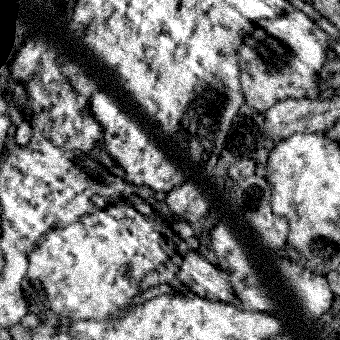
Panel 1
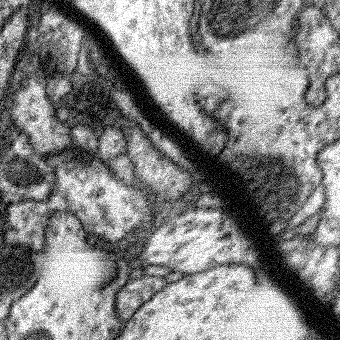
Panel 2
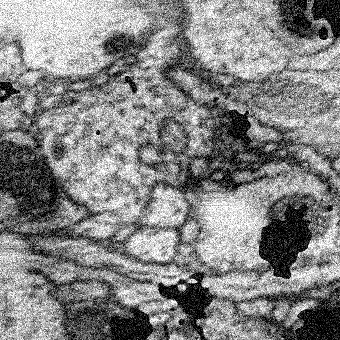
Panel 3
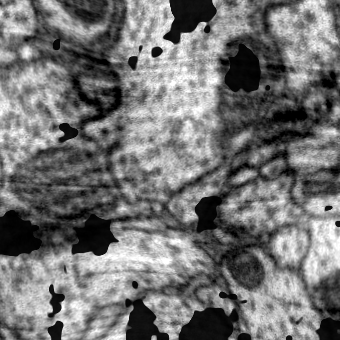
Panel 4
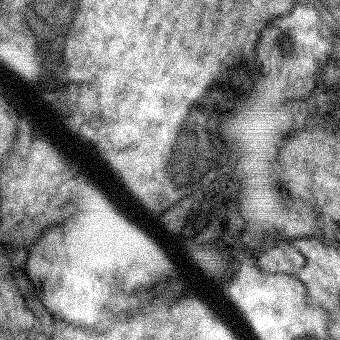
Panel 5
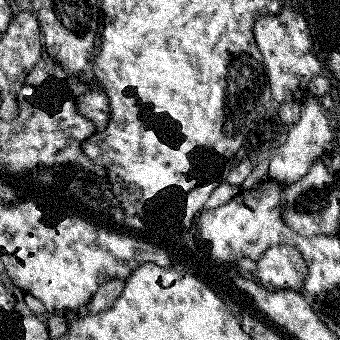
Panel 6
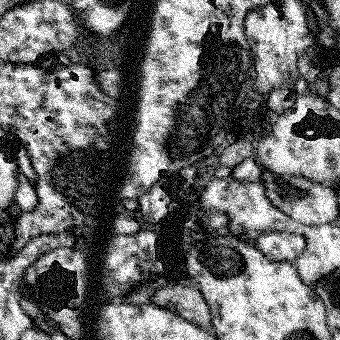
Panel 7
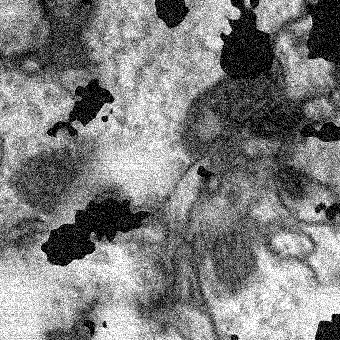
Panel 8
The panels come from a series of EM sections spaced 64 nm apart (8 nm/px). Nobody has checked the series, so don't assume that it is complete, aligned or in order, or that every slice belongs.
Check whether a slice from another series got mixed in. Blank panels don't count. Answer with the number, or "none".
3

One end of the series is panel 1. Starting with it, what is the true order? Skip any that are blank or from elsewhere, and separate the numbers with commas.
1, 5, 8, 7, 4, 6, 2

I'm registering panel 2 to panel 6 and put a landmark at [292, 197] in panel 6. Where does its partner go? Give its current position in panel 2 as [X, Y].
[48, 171]

